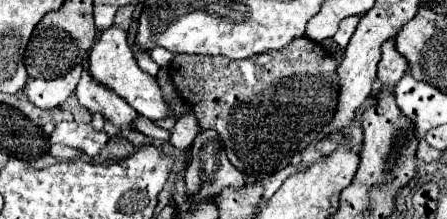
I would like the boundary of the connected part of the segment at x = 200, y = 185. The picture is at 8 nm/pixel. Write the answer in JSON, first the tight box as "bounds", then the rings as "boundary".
{"bounds":[185,131,245,203],"boundary":[[[201,131],[191,145],[191,159],[185,167],[185,193],[193,201],[207,201],[211,203],[223,189],[241,189],[245,185],[243,175],[229,163],[225,155],[225,147],[219,141],[217,131]]]}

